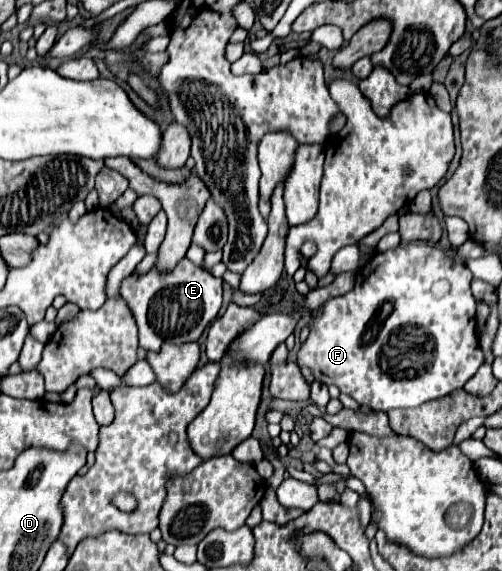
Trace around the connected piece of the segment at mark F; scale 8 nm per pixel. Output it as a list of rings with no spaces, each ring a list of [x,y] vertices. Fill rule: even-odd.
[[[425,242],[419,244],[401,244],[395,250],[387,250],[387,252],[377,252],[373,256],[373,260],[359,272],[357,270],[357,278],[355,278],[355,288],[343,296],[337,298],[329,298],[323,306],[319,306],[311,316],[311,330],[307,340],[301,344],[299,354],[297,354],[297,364],[301,368],[309,368],[317,378],[321,378],[321,382],[335,384],[343,394],[349,394],[351,398],[355,398],[359,404],[369,406],[373,410],[391,410],[391,408],[417,408],[427,400],[435,400],[441,396],[451,394],[457,388],[463,388],[463,384],[479,370],[479,366],[483,364],[483,352],[479,348],[479,340],[477,335],[477,326],[475,322],[476,300],[471,294],[471,272],[467,270],[467,266],[457,258],[457,256],[449,256],[445,252],[441,252],[439,248],[433,248]]]

